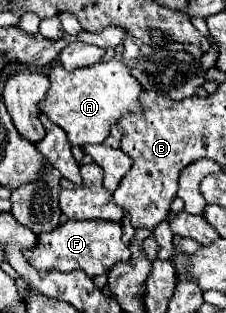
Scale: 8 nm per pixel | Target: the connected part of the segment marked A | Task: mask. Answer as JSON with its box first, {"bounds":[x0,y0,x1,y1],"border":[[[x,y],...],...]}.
{"bounds":[41,59,141,145],"border":[[[117,59],[103,61],[91,67],[81,67],[75,71],[67,71],[65,67],[55,65],[47,79],[51,85],[41,103],[41,113],[67,133],[71,145],[103,143],[109,137],[111,125],[117,123],[121,115],[129,111],[141,111],[141,85]]]}

